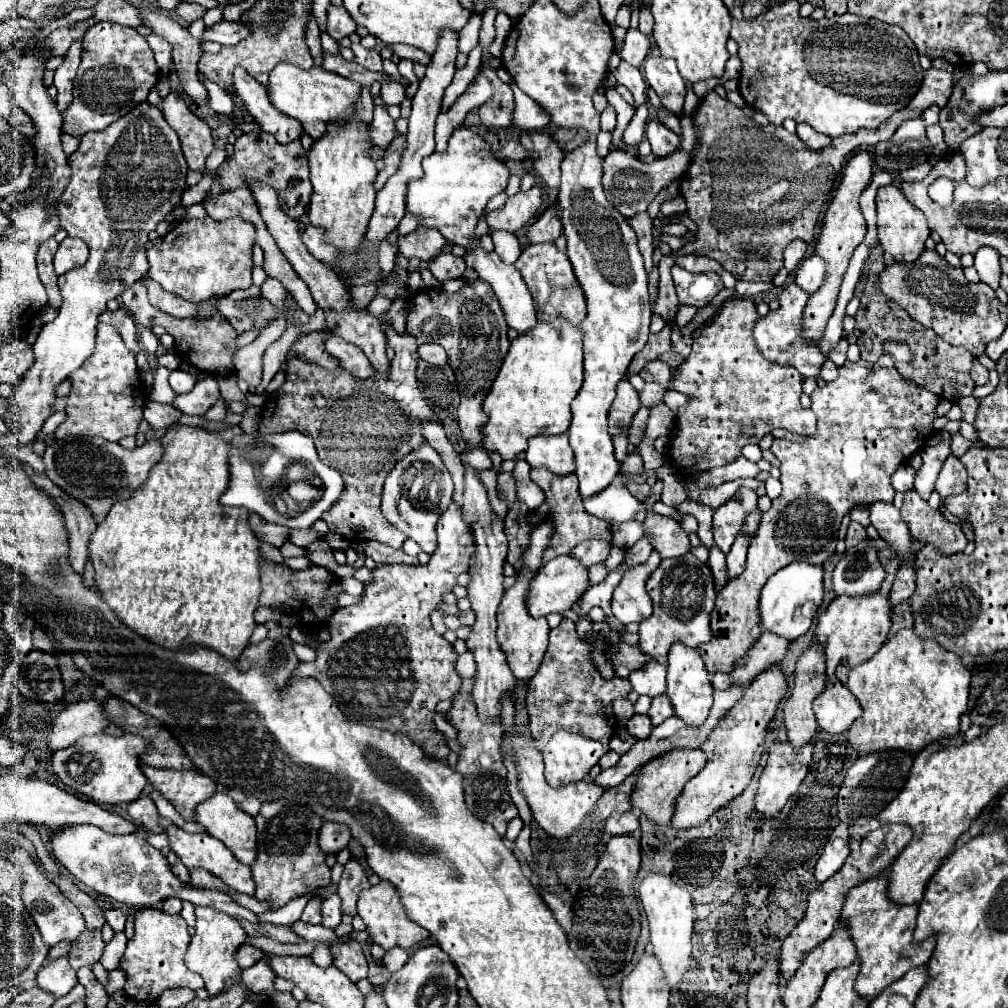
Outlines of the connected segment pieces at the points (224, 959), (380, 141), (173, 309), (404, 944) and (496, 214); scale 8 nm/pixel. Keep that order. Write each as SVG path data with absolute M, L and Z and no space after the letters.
M196 907L196 933L192 935L190 947L186 951L186 967L194 973L198 973L210 995L218 995L228 979L234 979L240 975L240 969L234 961L234 951L246 941L246 931L238 923L236 917L230 917L218 909L212 907Z
M374 105L374 121L370 127L372 143L378 147L386 147L386 145L390 145L394 135L396 135L394 119L388 115L386 105Z
M142 279L144 285L148 285L148 295L150 295L150 303L158 309L162 309L164 313L172 315L172 317L190 317L198 311L198 305L176 297L174 293L164 291L156 281L152 279Z
M380 881L378 885L372 885L368 889L364 889L360 893L358 899L358 915L362 917L362 921L366 923L366 933L370 935L370 939L380 945L382 949L392 949L392 947L402 947L402 949L410 949L412 945L424 941L428 937L428 931L418 927L416 923L410 923L404 907L398 899L396 889L388 883L388 881Z
M534 185L526 193L516 193L514 197L508 197L504 207L490 211L486 221L492 229L504 229L510 233L516 233L520 227L524 227L542 205L542 189Z

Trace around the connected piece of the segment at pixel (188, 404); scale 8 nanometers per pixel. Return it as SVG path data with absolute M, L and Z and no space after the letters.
M204 377L194 385L194 389L190 393L178 395L172 405L178 411L182 411L184 415L204 415L208 411L208 407L216 403L218 397L220 397L220 391L218 391L216 379Z

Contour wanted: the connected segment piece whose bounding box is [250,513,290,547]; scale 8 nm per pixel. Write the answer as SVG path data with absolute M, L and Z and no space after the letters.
M250 513L250 527L252 527L252 531L256 533L256 537L260 541L276 545L276 547L282 547L282 543L286 543L288 537L290 537L290 529L268 523L262 517L258 517L256 513Z

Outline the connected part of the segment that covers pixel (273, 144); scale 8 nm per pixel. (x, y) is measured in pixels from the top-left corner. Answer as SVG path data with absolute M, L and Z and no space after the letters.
M262 129L244 133L237 138L232 156L213 172L213 175L215 174L222 177L222 191L246 185L254 177L270 183L280 193L282 209L294 219L302 217L308 209L312 185L308 179L308 159L300 141L290 141L290 145L282 145Z

